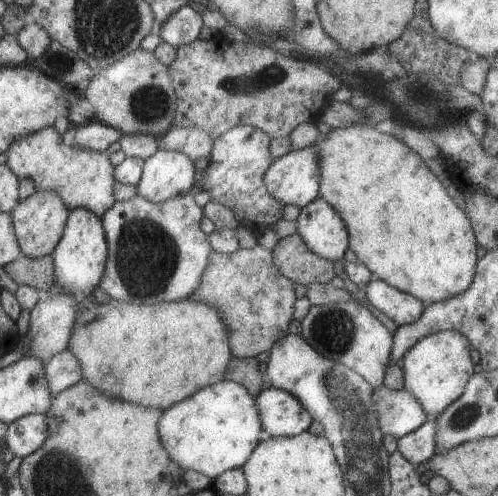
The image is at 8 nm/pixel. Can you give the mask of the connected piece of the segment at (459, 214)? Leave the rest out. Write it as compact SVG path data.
M360 123L352 124L346 128L333 129L330 134L321 135L318 142L313 145L316 148L316 154L320 158L320 194L319 197L324 198L340 216L346 224L346 229L349 233L349 248L356 253L358 261L364 264L371 274L377 274L378 278L386 284L390 284L393 288L406 292L418 298L422 303L434 304L436 302L446 302L452 296L458 296L462 292L466 292L472 284L473 277L475 276L477 261L478 261L478 244L474 230L472 229L471 221L465 214L465 210L458 207L458 204L448 196L446 188L442 186L442 182L426 168L424 160L411 150L398 138L389 136L388 134L379 132L373 124Z

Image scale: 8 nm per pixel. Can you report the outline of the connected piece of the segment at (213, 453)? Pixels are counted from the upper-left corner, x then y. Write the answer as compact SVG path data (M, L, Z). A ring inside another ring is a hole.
M225 379L207 388L202 388L194 396L168 408L163 412L158 424L161 444L168 452L170 459L180 465L184 471L188 469L199 471L212 480L225 471L243 468L254 448L261 442L259 434L262 430L262 420L255 398L242 384Z

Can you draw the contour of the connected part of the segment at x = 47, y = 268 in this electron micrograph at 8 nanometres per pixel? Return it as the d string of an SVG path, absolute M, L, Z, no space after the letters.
M53 256L41 258L20 257L4 266L8 276L19 286L27 285L41 293L48 293L55 287Z

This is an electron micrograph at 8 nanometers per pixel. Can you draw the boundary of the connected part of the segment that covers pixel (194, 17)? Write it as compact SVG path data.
M185 5L176 10L164 26L158 26L156 31L161 39L178 48L199 39L203 26L202 13Z

